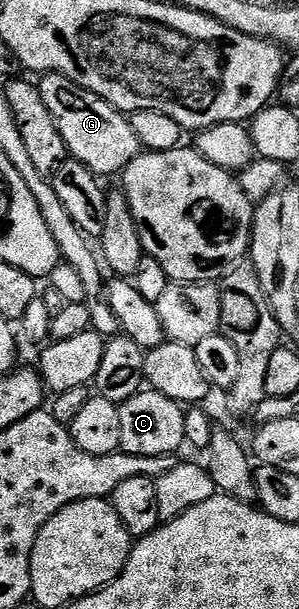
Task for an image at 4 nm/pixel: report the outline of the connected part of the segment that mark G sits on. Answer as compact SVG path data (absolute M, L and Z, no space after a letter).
M59 72L45 73L37 81L37 86L40 90L40 98L44 98L44 106L48 106L48 114L52 114L58 127L58 133L64 138L67 153L83 164L85 168L90 169L95 176L105 178L105 176L115 175L114 177L117 177L125 172L126 168L140 154L140 145L129 119L110 105L107 100L101 100L96 94L92 94L92 90L84 90L84 86L72 82L72 78L61 76Z

